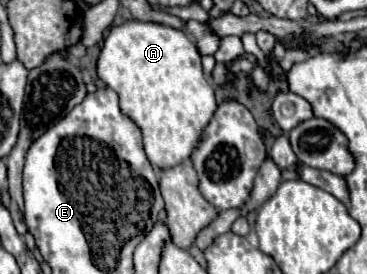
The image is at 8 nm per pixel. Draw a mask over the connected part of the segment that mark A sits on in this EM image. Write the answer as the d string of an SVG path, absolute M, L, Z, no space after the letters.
M134 18L112 26L104 38L104 46L98 58L98 76L120 96L120 108L124 114L140 126L146 156L154 166L170 168L190 158L202 128L210 122L216 110L216 98L212 84L204 78L200 54L184 30L176 30L158 22L140 22Z

